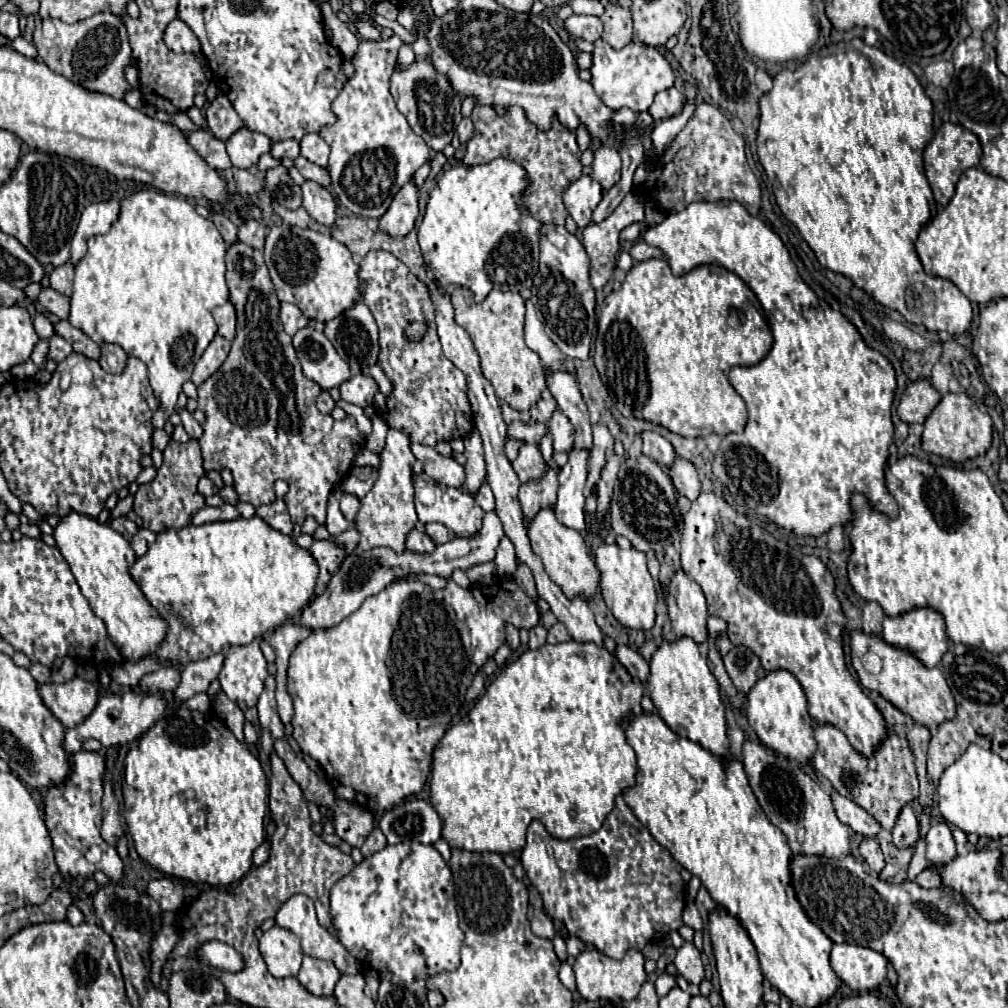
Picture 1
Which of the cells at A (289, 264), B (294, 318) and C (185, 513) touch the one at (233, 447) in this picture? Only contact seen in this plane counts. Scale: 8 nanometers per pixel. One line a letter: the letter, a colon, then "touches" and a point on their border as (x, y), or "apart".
A: touches (270, 276)
B: touches (281, 322)
C: touches (201, 455)

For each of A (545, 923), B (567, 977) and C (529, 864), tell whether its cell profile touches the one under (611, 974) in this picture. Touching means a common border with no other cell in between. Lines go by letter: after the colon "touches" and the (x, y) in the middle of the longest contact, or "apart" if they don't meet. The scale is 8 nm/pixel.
A: apart
B: touches (574, 979)
C: touches (612, 957)

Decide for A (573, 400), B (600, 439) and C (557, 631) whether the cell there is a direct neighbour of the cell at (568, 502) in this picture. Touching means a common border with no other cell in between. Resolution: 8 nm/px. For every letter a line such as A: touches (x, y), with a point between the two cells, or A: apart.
A: touches (581, 447)
B: touches (587, 473)
C: apart

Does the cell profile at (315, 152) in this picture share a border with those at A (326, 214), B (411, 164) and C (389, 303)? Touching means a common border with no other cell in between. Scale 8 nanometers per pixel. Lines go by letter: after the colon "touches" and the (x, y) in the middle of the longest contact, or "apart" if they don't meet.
A: apart
B: touches (328, 145)
C: apart

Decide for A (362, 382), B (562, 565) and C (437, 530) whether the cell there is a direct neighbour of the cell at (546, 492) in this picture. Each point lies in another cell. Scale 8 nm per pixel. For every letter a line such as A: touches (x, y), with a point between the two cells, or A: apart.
A: apart
B: touches (538, 512)
C: apart

